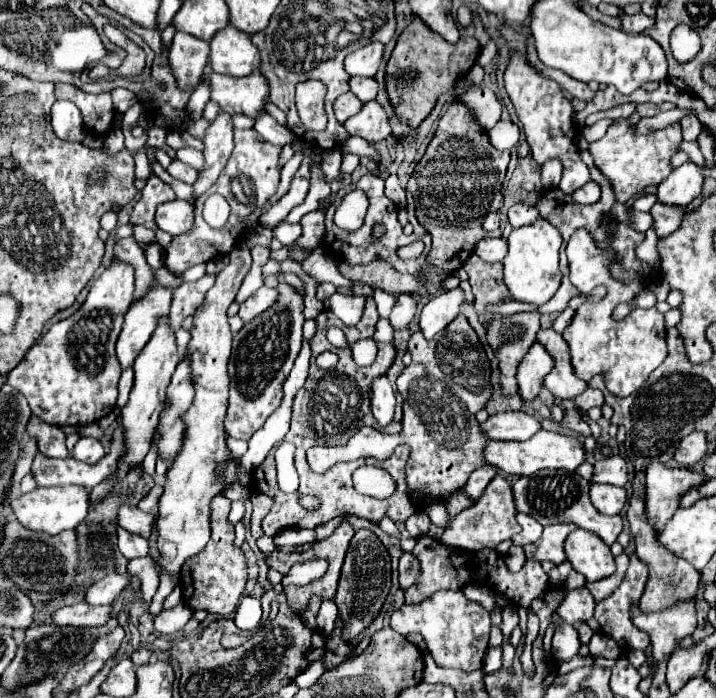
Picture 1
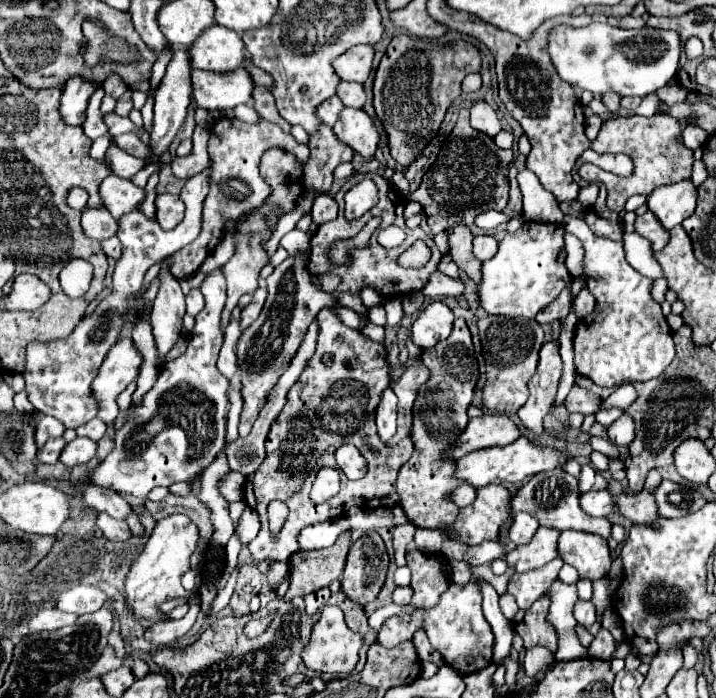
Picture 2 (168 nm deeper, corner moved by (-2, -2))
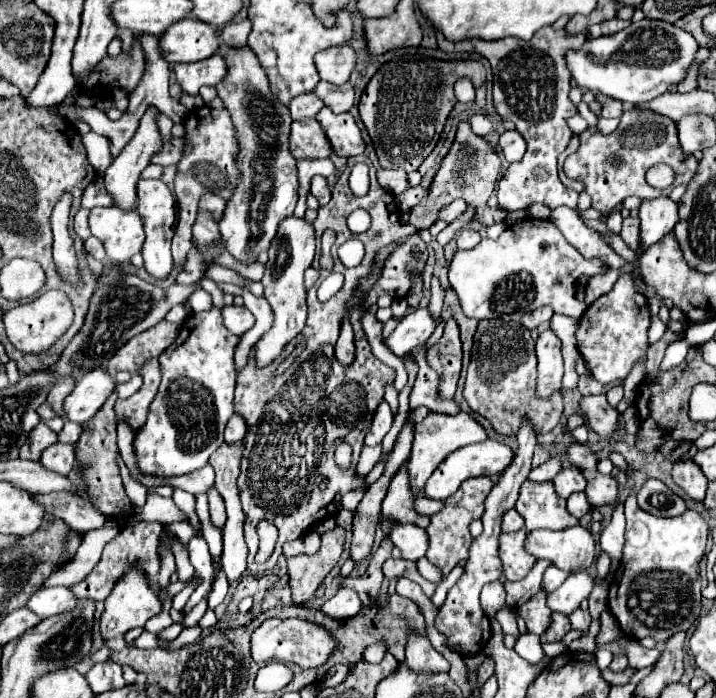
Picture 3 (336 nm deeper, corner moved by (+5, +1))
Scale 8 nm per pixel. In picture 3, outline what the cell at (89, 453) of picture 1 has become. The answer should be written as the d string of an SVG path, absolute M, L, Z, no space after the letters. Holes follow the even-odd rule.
M52 444L48 446L42 456L40 456L40 462L42 466L46 466L46 470L52 470L56 474L68 474L72 468L74 468L74 446L72 444Z

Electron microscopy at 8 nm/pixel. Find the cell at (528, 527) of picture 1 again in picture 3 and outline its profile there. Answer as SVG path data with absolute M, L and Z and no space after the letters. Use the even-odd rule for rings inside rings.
M512 508L502 516L502 532L516 532L524 528L524 518Z

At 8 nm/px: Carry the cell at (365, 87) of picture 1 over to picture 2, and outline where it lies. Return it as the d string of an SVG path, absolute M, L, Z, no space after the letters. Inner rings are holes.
M345 81L337 87L337 95L341 97L345 107L355 107L355 109L361 109L365 105L365 99L367 99L363 85L359 85L359 83L345 83Z

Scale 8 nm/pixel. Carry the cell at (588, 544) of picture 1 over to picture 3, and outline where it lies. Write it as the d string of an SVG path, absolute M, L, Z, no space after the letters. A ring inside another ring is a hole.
M572 526L566 530L532 530L524 542L526 552L534 558L550 560L566 572L586 570L596 558L596 544L590 530Z

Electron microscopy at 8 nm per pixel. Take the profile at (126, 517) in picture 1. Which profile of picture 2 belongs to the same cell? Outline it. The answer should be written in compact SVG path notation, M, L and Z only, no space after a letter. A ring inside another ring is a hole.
M79 481L79 487L83 489L83 503L91 509L97 509L101 513L111 515L113 519L127 519L129 513L133 511L133 507L115 491L111 489L101 489L89 483Z

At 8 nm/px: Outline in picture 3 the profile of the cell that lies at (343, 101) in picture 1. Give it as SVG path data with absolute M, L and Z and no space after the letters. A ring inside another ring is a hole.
M310 92L310 94L300 94L300 96L292 98L290 112L292 112L294 120L304 120L304 118L314 118L322 106L324 106L324 102L314 92Z

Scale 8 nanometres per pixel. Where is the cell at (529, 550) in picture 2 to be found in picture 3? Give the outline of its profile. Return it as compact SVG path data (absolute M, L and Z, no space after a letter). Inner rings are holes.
M524 528L512 534L500 534L498 554L504 564L504 576L512 582L524 578L532 568L532 564L536 562L536 558L524 550L524 540L526 540Z

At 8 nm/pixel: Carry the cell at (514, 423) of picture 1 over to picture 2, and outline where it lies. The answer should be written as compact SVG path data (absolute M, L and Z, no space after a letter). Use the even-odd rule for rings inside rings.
M487 413L479 419L471 419L467 429L457 441L457 447L453 449L453 457L459 459L465 453L485 449L485 447L497 447L497 445L509 445L521 437L519 427L511 421L509 415L503 413Z

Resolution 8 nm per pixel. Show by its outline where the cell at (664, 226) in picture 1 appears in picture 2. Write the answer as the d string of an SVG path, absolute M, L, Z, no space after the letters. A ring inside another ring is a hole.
M647 211L647 213L641 215L641 217L637 217L637 221L635 221L635 231L637 231L641 237L649 239L649 241L653 243L653 249L655 249L655 251L663 249L663 247L667 245L667 241L669 241L669 231L665 231L663 225L659 225L659 219L657 219L651 211Z

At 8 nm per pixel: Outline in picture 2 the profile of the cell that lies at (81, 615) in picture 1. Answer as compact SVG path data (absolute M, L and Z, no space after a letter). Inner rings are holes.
M49 607L49 609L43 609L39 611L29 627L31 631L51 631L51 629L59 629L59 627L65 627L65 625L73 625L77 621L75 613L63 613L61 609L55 609L55 607Z

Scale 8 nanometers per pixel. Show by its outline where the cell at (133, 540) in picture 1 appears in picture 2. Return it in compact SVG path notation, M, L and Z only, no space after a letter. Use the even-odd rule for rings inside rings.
M99 513L97 517L97 527L105 533L105 537L109 541L115 541L115 543L127 543L127 541L133 541L133 533L129 529L129 525L125 521L117 521L105 513Z

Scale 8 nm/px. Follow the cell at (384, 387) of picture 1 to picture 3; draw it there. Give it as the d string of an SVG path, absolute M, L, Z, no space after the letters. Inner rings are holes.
M382 402L374 414L370 432L366 432L366 436L364 436L364 444L378 446L384 440L384 436L388 434L390 426L392 426L392 412L390 412L390 406L386 402Z

